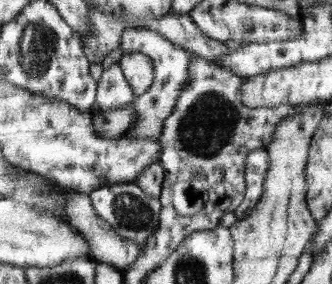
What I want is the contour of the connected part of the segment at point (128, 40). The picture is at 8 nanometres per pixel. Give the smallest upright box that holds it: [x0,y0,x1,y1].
[120,28,197,141]

